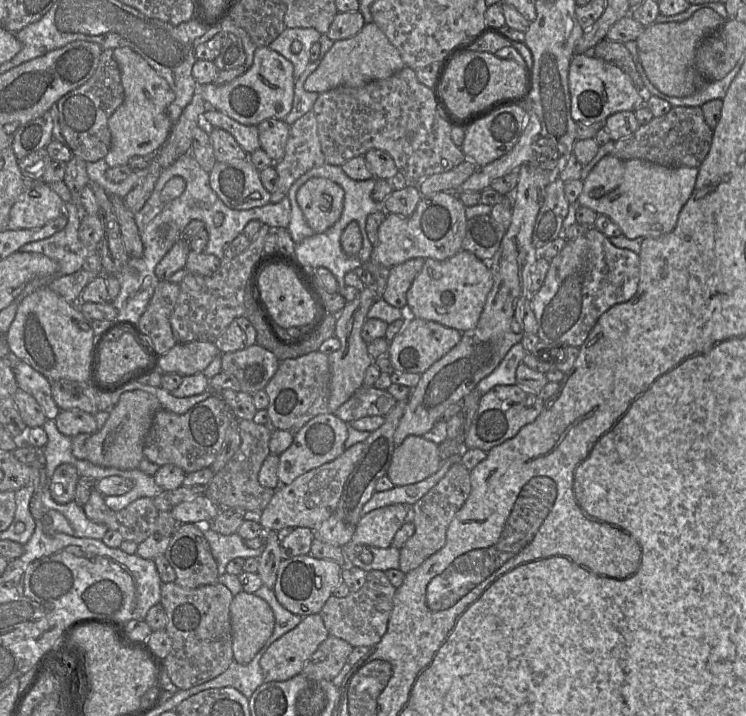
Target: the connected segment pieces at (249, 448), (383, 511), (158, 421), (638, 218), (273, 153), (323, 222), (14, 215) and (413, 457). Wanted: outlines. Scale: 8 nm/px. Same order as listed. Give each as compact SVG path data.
M241 419L237 421L241 445L232 459L216 474L207 485L208 498L220 506L240 507L246 511L263 511L271 501L276 489L263 487L258 474L264 460L271 454L269 441L273 428Z
M393 504L378 508L362 516L352 537L360 546L388 548L401 526L409 520L410 506Z
M218 395L208 397L183 414L160 408L144 441L144 457L159 467L172 464L185 473L208 468L219 455L227 430L234 421L236 421L234 414Z
M606 155L583 180L577 203L610 218L627 238L657 238L675 228L680 211L694 190L697 175L696 167L666 167L643 159Z
M273 118L260 122L257 126L261 149L275 162L285 154L290 126L283 120Z
M311 178L297 191L296 200L310 228L315 233L330 229L343 212L345 192L326 178Z
M48 184L24 189L10 210L8 230L39 228L64 214L65 202Z
M409 435L396 446L386 476L395 486L414 484L437 472L441 461L438 444Z

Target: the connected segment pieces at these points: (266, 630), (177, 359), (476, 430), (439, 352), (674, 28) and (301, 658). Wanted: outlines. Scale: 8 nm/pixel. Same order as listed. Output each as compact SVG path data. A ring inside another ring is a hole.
M254 593L234 595L230 604L234 661L250 663L271 637L275 617L269 604Z
M177 342L168 352L161 354L158 370L183 377L202 373L219 354L221 352L214 342Z
M498 385L479 400L479 406L465 435L466 448L478 448L489 451L514 437L521 428L533 422L544 407L544 399L521 385Z
M408 314L403 318L407 319L405 325L390 341L387 352L395 371L422 374L461 340L462 332L454 328Z
M704 8L682 22L654 23L646 26L636 42L640 63L652 85L671 97L683 98L696 93L705 83L695 65L698 47L706 36L726 21L712 9Z
M320 614L303 617L302 621L292 630L274 641L260 659L264 682L286 681L300 673L309 658L319 645L329 637Z

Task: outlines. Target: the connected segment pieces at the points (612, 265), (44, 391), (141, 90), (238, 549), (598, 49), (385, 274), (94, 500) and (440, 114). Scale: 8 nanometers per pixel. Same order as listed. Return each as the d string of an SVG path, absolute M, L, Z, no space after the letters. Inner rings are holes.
M594 227L589 228L580 237L567 240L560 253L549 262L542 287L529 300L538 324L536 335L547 344L580 347L598 319L614 305L630 300L638 288L639 255L631 250L614 246L608 237Z
M12 352L7 358L12 362L18 387L37 401L47 419L55 420L60 409L52 398L51 382Z
M129 47L112 49L117 62L124 101L108 119L111 147L104 160L109 167L129 164L133 157L151 157L165 144L172 128L168 107L175 94L165 79Z
M209 522L199 525L206 540L209 543L212 555L216 560L219 574L225 574L227 564L237 558L258 558L263 552L263 545L260 548L252 549L247 547L244 539L237 533L231 535L223 535L213 531Z
M604 39L600 41L590 53L601 60L614 64L629 75L635 88L644 97L645 101L647 97L651 95L650 92L646 90L636 69L634 60L624 43Z
M367 261L363 266L375 278L375 283L366 286L350 303L347 303L336 316L335 334L341 346L337 351L328 355L330 366L330 392L328 399L329 413L334 413L344 404L359 388L363 386L363 380L367 368L374 362L367 351L367 342L361 336L363 324L368 319L368 311L372 304L381 297L381 293L389 277L390 268L377 262Z
M91 488L90 498L82 508L91 521L104 524L108 529L118 531L125 540L133 541L137 544L154 533L170 537L178 525L182 524L179 523L169 511L158 510L154 505L153 498L150 497L139 498L124 509L113 511L105 504L103 495L95 488Z
M409 67L361 87L338 87L321 93L314 103L313 112L326 164L342 166L369 150L383 150L393 158L398 172L407 183L418 185L423 179L447 172L467 159L461 148L452 141L451 131L456 126L444 112L436 91L421 84L415 70Z

